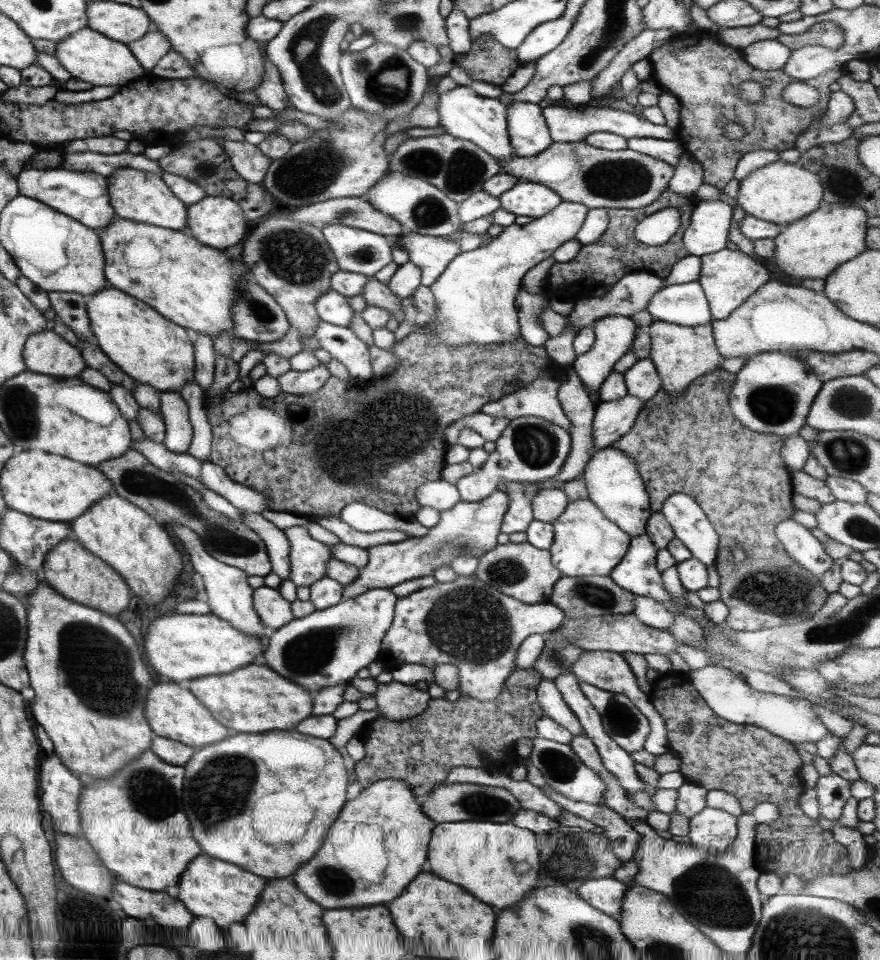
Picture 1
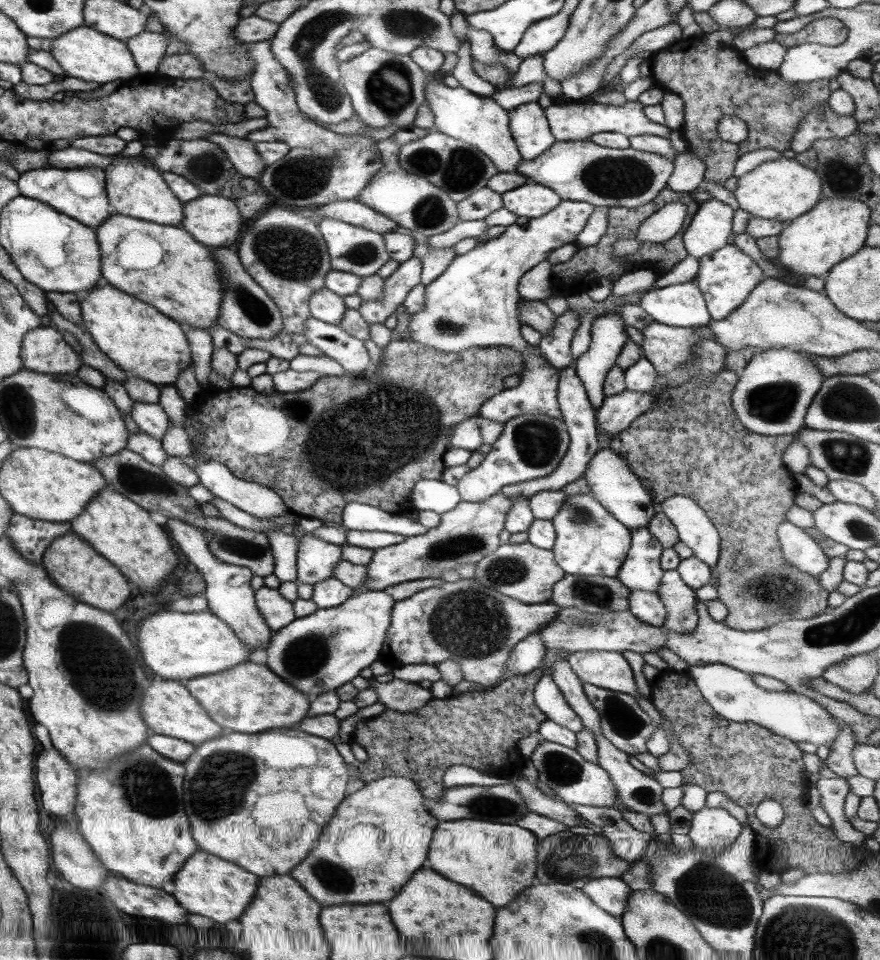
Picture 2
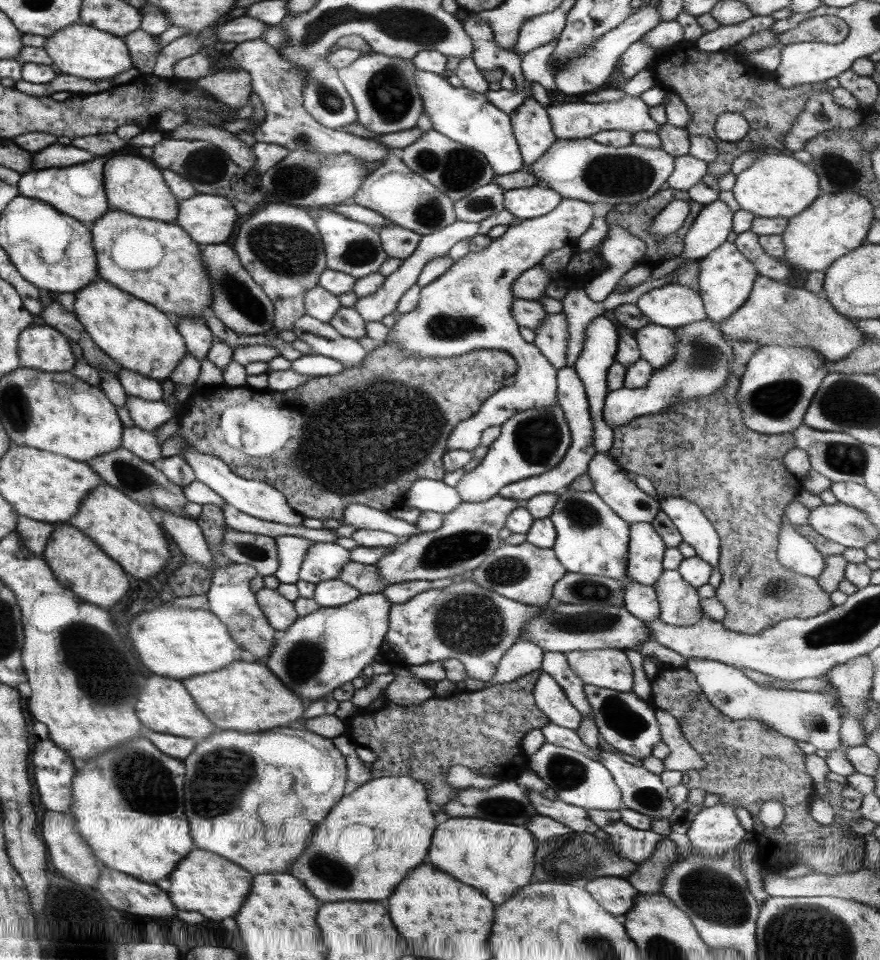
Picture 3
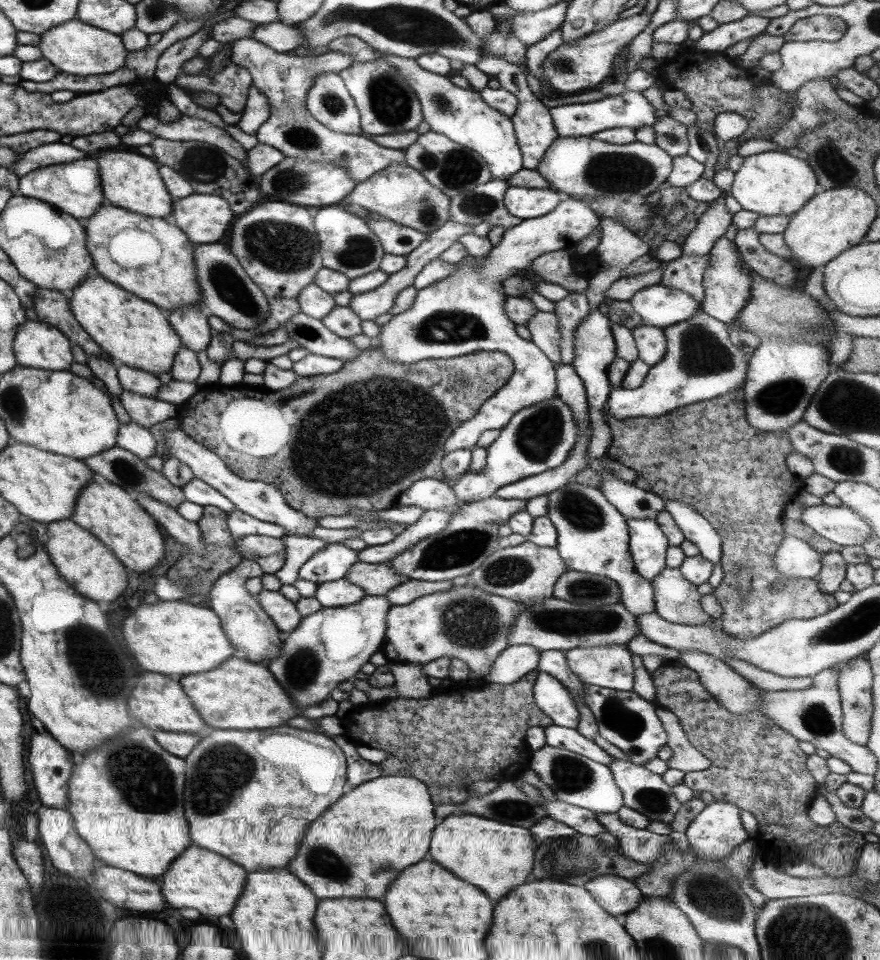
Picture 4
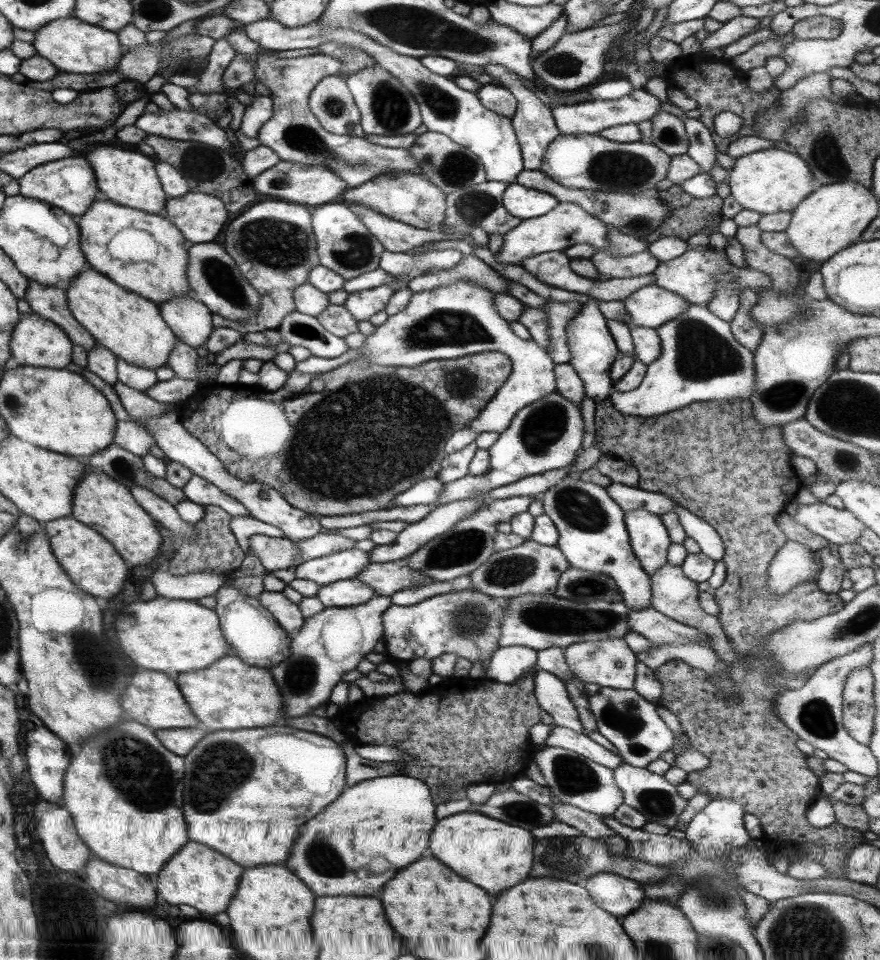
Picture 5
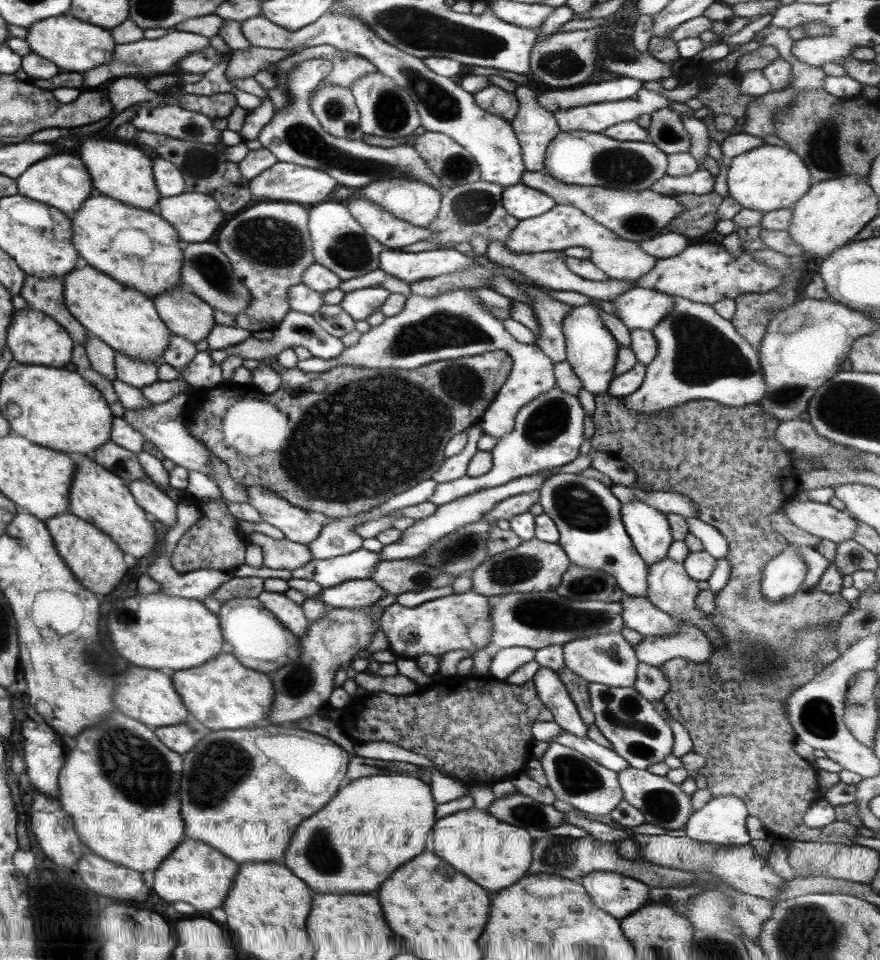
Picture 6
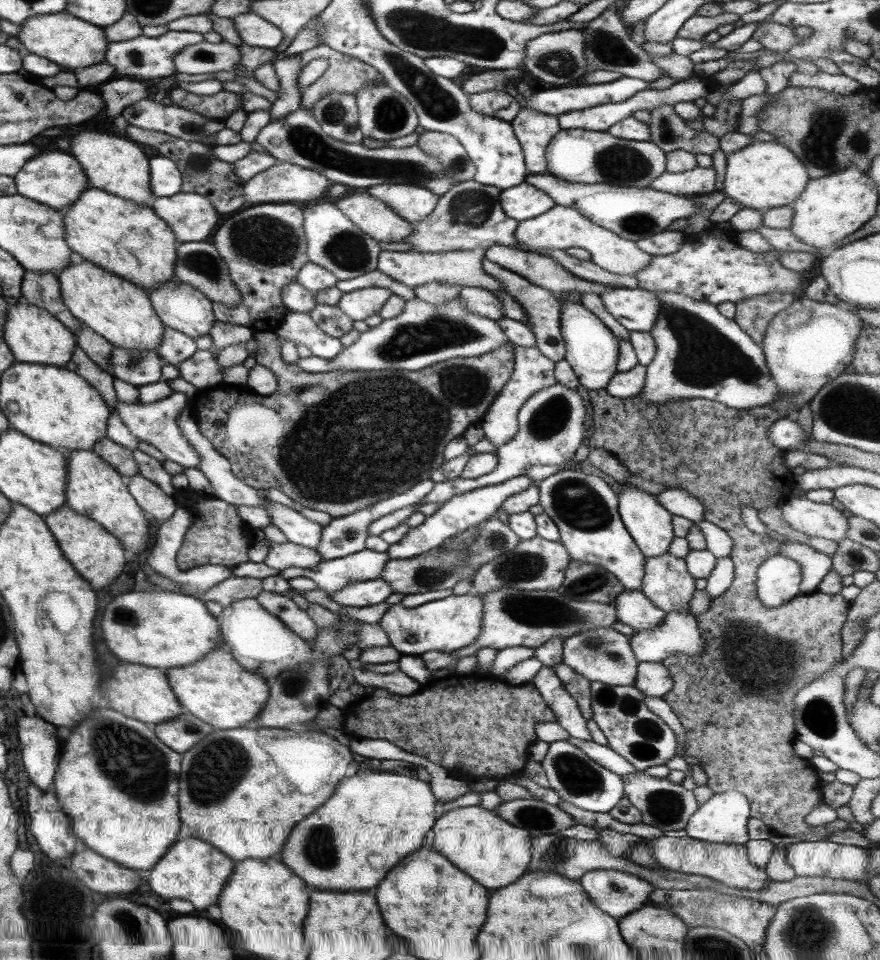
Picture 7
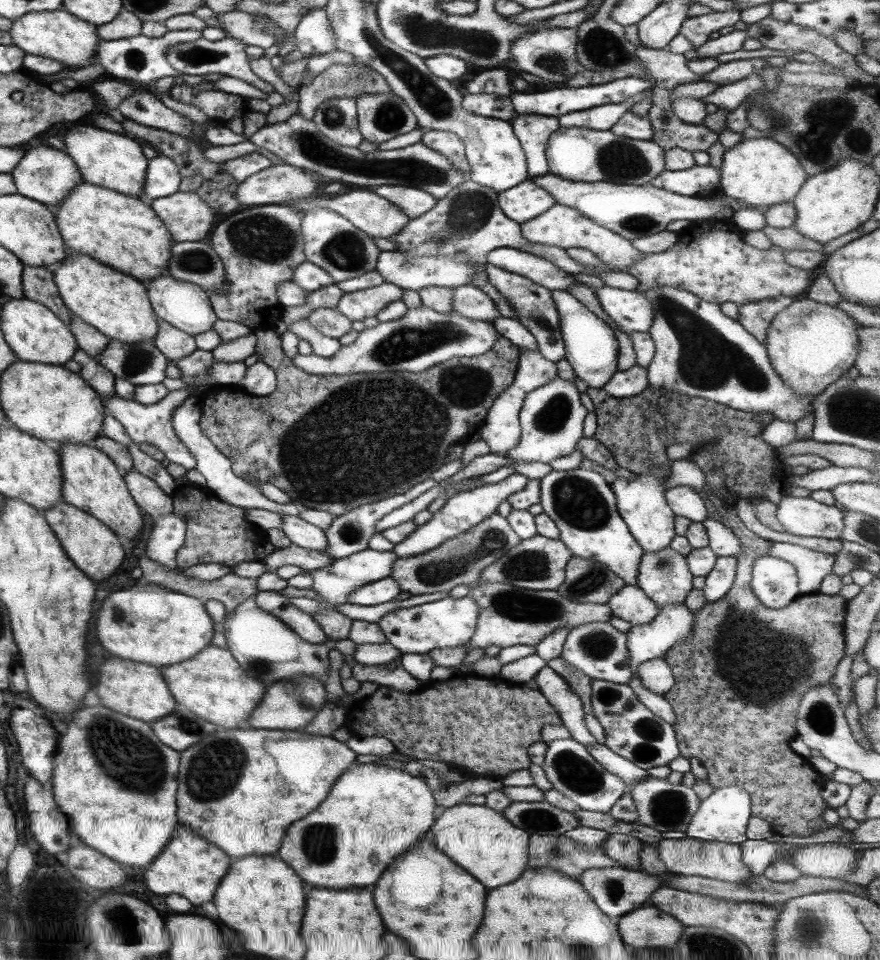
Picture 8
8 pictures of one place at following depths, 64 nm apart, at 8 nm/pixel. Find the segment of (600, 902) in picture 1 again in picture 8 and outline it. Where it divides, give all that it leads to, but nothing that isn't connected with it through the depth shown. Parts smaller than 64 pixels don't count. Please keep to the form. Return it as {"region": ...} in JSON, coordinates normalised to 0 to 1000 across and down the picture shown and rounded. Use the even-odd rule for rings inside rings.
{"region":[[[703,902],[667,905],[660,909],[656,917],[674,936],[676,944],[698,959],[715,949],[728,946],[738,932],[751,924],[751,916],[747,911],[736,911],[728,907],[713,906]]]}

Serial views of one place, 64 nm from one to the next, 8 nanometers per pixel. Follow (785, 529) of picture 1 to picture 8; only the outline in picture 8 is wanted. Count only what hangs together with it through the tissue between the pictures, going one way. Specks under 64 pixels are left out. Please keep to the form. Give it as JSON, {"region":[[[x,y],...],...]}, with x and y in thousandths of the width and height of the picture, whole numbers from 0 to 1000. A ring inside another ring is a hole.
{"region":[[[865,578],[856,584],[851,610],[867,631],[886,634],[908,619],[907,605],[903,592],[897,585]]]}

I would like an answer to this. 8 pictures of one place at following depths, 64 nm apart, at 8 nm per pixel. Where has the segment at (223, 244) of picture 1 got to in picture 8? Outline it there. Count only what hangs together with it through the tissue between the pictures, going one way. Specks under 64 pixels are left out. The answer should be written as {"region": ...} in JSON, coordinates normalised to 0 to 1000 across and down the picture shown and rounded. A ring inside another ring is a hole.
{"region":[[[199,200],[167,209],[174,222],[188,234],[198,253],[227,251],[249,231],[223,202]]]}

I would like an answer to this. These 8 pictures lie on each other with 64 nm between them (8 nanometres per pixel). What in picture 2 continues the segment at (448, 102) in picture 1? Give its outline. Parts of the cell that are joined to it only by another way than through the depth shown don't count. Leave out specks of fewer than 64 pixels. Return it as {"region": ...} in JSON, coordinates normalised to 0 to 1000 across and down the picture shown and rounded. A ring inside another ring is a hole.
{"region":[[[485,76],[483,82],[482,104],[488,108],[488,115],[492,117],[494,131],[492,135],[500,140],[506,140],[511,144],[519,145],[527,150],[538,152],[543,158],[547,158],[563,173],[565,180],[578,180],[586,178],[588,171],[593,167],[588,157],[588,152],[577,132],[577,117],[572,115],[558,101],[548,101],[528,94],[522,90],[510,92],[501,84],[494,83],[491,76]]]}

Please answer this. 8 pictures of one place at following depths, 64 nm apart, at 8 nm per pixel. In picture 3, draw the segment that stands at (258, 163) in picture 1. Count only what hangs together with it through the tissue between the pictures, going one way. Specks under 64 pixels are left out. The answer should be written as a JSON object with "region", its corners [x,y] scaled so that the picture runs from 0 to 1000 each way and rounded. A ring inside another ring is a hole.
{"region":[[[217,124],[202,130],[195,136],[183,136],[185,144],[199,146],[230,146],[242,150],[242,153],[250,155],[273,176],[285,180],[289,176],[289,164],[285,153],[281,153],[267,141],[259,136],[247,134],[245,131],[217,129]]]}

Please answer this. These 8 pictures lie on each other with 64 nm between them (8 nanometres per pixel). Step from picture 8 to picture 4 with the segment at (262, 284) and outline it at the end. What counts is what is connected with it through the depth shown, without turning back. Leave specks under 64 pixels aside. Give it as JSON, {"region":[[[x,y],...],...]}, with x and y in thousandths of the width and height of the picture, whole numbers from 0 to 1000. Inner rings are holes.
{"region":[[[299,210],[263,232],[259,260],[269,269],[278,286],[301,308],[306,317],[306,330],[292,341],[269,343],[240,328],[235,333],[241,346],[260,347],[265,354],[290,356],[292,350],[324,340],[324,334],[340,326],[340,303],[355,295],[358,285],[367,277],[355,224],[342,215],[331,215],[324,210]]]}

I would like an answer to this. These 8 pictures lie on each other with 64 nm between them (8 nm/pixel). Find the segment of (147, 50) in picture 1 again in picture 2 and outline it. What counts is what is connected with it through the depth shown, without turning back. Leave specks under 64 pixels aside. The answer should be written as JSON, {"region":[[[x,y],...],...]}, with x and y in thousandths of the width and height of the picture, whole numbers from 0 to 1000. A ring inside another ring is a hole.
{"region":[[[165,31],[144,41],[143,49],[160,78],[177,76],[178,67],[186,56],[191,45],[188,34],[167,33]]]}

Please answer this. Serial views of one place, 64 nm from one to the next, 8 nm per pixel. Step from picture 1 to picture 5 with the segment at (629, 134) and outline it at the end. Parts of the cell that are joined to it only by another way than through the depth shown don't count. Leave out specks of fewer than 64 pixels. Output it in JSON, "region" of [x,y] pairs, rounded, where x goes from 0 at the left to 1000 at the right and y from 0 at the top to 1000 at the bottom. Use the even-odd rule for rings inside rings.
{"region":[[[719,93],[715,95],[715,98],[710,98],[699,104],[668,104],[653,106],[649,109],[631,109],[626,114],[626,119],[635,141],[678,141],[683,135],[705,129],[724,129],[728,128],[728,126],[740,125],[742,120],[749,117],[749,104],[732,93]]]}

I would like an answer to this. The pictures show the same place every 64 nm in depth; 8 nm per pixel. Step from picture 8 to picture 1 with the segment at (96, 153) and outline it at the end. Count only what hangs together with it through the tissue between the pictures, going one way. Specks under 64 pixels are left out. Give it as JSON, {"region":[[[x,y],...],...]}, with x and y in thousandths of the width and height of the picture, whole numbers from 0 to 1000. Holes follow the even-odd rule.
{"region":[[[135,175],[120,188],[124,214],[131,226],[194,240],[206,241],[208,235],[213,235],[211,215],[198,204],[182,183],[151,175]]]}

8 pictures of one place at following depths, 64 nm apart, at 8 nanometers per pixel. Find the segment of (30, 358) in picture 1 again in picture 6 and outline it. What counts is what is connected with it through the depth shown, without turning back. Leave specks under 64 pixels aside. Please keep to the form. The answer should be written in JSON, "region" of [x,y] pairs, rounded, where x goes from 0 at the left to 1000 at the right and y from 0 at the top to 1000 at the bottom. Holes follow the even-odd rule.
{"region":[[[35,321],[19,322],[9,344],[8,363],[17,377],[25,380],[57,381],[72,384],[80,376],[84,356],[78,347],[51,326]]]}

